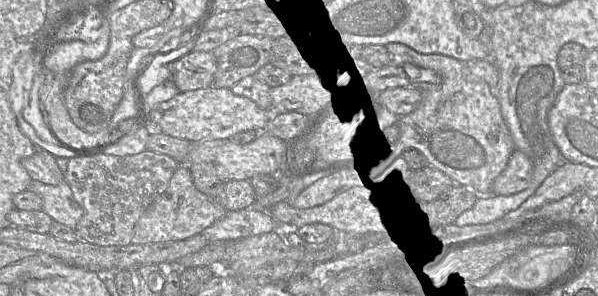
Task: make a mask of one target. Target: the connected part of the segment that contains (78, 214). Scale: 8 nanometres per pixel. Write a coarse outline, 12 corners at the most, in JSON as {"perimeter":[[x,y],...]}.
{"perimeter":[[32,181],[26,190],[43,200],[42,210],[54,222],[75,230],[83,209],[66,182]]}

